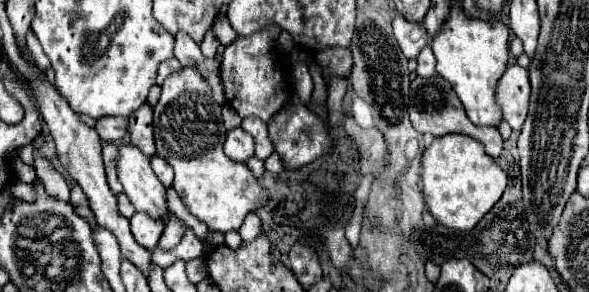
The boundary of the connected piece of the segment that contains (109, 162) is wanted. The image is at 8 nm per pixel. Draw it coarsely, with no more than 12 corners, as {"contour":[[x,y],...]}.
{"contour":[[104,144],[106,180],[114,194],[122,192],[116,174],[118,144]]}

